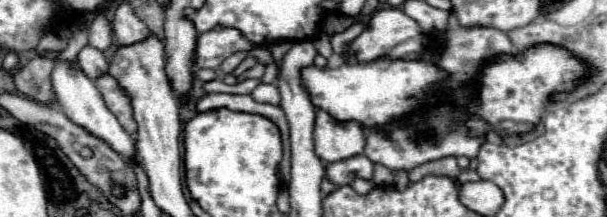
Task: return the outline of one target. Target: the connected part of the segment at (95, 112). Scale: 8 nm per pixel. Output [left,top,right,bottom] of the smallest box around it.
[52,60,136,162]

